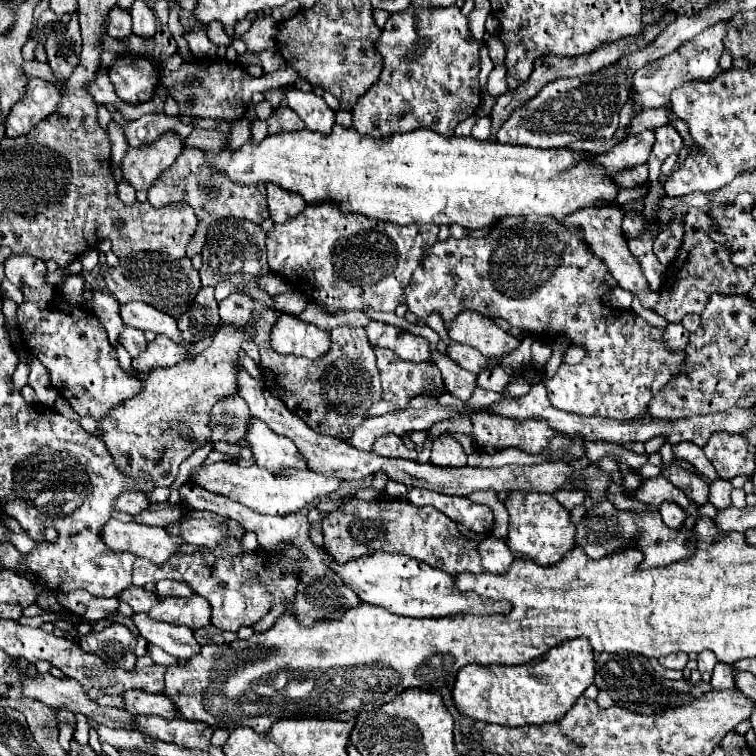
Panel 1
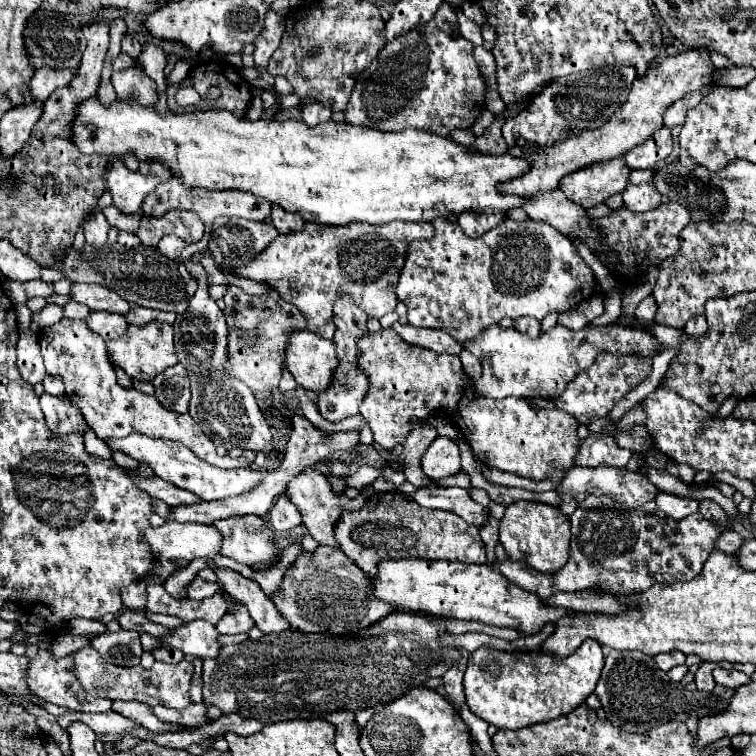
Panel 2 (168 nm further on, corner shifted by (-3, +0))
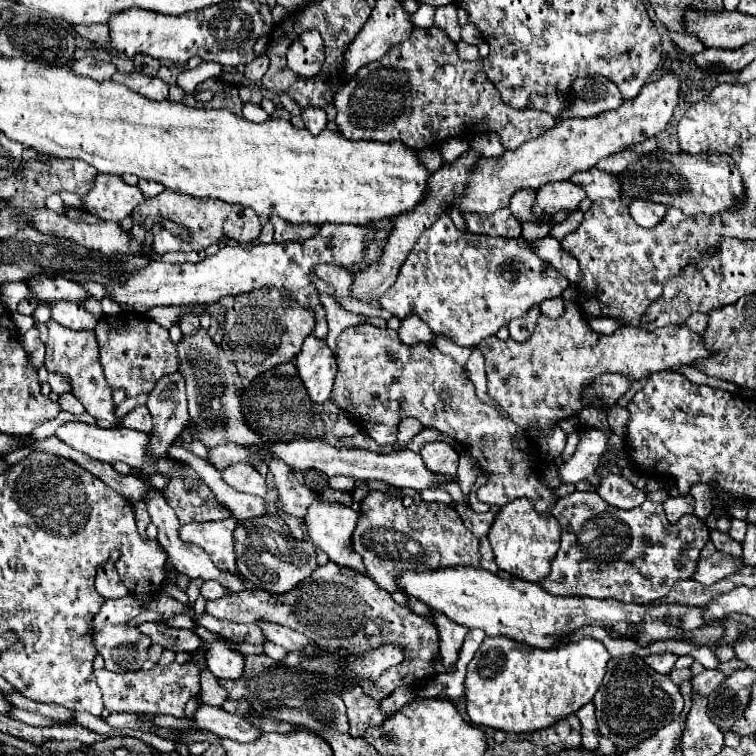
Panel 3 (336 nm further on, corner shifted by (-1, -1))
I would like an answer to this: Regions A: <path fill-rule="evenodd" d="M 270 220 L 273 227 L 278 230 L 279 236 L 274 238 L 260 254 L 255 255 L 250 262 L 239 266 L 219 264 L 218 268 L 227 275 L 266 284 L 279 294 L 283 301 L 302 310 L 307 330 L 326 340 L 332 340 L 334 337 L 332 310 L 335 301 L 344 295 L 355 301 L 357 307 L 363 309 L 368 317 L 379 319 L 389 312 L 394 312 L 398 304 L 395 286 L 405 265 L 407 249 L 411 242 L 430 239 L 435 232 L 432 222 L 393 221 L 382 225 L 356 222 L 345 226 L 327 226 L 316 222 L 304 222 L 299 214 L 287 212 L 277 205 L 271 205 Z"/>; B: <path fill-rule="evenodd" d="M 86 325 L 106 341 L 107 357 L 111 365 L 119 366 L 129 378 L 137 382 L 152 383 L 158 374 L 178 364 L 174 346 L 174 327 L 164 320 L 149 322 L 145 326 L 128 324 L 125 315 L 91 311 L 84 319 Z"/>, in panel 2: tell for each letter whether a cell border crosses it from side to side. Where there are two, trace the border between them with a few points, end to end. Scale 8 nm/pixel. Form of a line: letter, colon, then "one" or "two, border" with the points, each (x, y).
A: two, border (304, 222), (303, 227), (299, 231), (279, 234)
B: two, border (128, 324), (121, 336), (106, 341)

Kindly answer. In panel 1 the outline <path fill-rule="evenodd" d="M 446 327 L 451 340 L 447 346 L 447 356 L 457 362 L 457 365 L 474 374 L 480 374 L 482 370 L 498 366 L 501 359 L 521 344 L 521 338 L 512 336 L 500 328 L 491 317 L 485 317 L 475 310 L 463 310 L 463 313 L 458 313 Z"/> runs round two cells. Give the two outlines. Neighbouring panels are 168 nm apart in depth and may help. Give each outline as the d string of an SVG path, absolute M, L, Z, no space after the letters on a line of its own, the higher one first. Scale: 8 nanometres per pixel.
M463 310L446 327L451 342L472 346L490 360L503 359L521 344L521 338L512 336L491 317L475 310Z
M451 342L447 346L447 351L447 356L452 361L457 362L457 365L474 374L480 374L482 370L494 368L501 363L500 360L490 360L489 357L485 357L478 350L473 349L472 346L465 344Z

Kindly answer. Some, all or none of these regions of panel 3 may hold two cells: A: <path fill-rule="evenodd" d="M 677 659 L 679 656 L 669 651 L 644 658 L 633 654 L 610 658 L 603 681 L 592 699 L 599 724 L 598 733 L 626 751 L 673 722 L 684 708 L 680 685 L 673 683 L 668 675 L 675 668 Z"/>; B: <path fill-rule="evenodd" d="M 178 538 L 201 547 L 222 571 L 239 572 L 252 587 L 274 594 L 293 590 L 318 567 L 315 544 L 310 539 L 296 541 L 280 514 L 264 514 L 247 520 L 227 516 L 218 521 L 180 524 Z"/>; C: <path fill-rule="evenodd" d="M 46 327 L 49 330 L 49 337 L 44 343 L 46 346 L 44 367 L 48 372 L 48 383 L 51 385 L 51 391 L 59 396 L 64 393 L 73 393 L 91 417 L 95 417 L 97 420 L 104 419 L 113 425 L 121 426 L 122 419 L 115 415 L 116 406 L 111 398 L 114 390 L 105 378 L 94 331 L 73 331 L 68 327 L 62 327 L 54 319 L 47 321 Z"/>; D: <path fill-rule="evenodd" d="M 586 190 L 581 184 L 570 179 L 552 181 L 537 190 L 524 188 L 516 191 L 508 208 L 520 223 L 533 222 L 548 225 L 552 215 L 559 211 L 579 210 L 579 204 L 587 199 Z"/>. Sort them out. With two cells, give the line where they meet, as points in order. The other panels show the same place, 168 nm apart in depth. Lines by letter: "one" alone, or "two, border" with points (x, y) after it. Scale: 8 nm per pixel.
A: two, border (644, 658), (644, 661), (653, 669), (667, 674)
B: two, border (238, 520), (232, 532), (235, 568), (238, 571)
C: two, border (48, 372), (63, 374), (69, 380), (71, 391)
D: two, border (536, 190), (533, 209), (538, 214), (547, 212), (551, 215)

